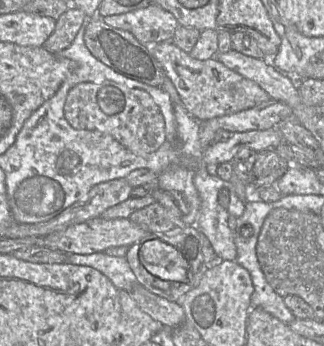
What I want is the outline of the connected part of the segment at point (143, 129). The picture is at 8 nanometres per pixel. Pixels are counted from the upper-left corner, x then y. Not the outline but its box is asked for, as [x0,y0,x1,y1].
[64,81,166,155]

